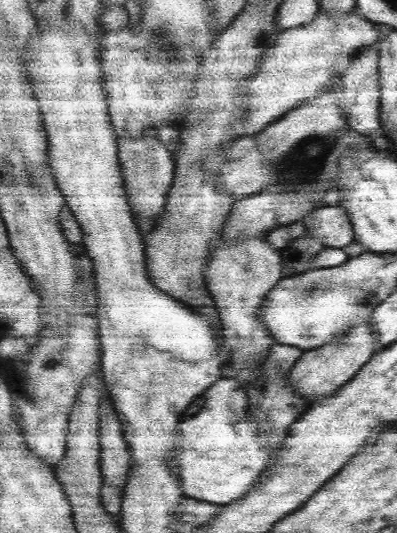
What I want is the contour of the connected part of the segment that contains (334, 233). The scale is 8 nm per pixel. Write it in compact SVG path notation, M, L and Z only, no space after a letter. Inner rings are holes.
M333 205L315 208L300 220L309 237L321 241L325 248L343 249L355 242L353 225L345 208Z

